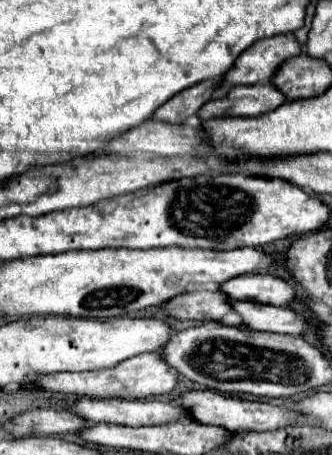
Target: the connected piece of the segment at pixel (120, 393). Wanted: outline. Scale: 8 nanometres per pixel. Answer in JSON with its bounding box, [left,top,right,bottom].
[32,353,178,399]

